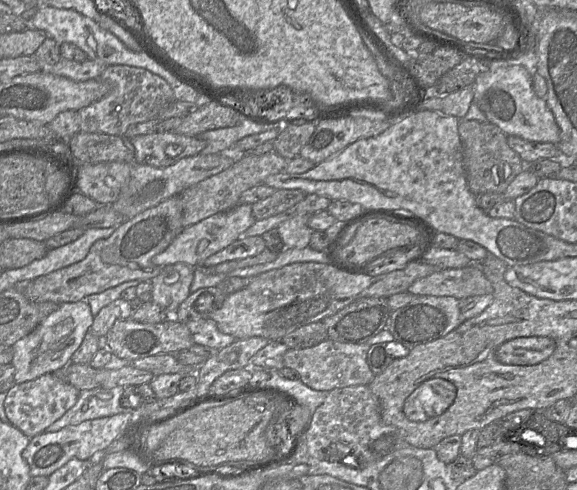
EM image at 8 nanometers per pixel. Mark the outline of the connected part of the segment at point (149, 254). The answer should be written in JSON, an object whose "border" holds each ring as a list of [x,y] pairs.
{"border":[[[178,196],[168,198],[158,205],[151,207],[132,219],[122,221],[113,233],[104,239],[97,240],[90,248],[87,256],[70,266],[41,275],[32,280],[20,281],[24,285],[24,295],[34,301],[50,301],[56,304],[77,302],[89,295],[101,293],[121,283],[137,280],[150,281],[159,272],[161,267],[153,263],[153,258],[163,252],[176,236],[182,231],[182,204]]]}

